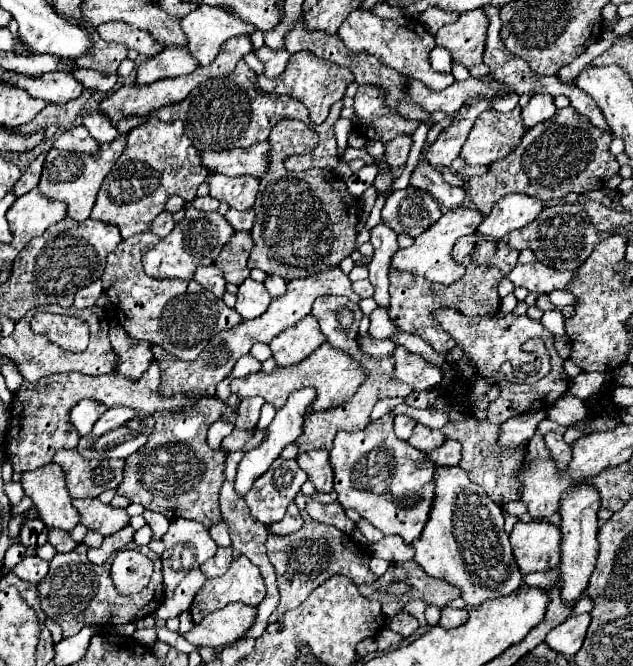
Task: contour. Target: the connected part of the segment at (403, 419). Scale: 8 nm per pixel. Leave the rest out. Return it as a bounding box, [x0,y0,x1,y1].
[394,415,416,441]

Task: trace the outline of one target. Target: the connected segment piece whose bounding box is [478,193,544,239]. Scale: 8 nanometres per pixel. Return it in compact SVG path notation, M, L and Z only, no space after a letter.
M510 193L502 197L500 203L494 205L492 213L484 217L478 231L492 239L502 239L514 229L522 229L532 223L544 209L544 203L536 197L528 197L526 193Z

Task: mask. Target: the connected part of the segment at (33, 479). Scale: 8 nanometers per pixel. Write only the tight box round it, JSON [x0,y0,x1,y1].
[20,463,80,531]

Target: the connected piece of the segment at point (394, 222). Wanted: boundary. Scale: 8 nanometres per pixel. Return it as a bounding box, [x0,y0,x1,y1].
[382,187,442,237]

